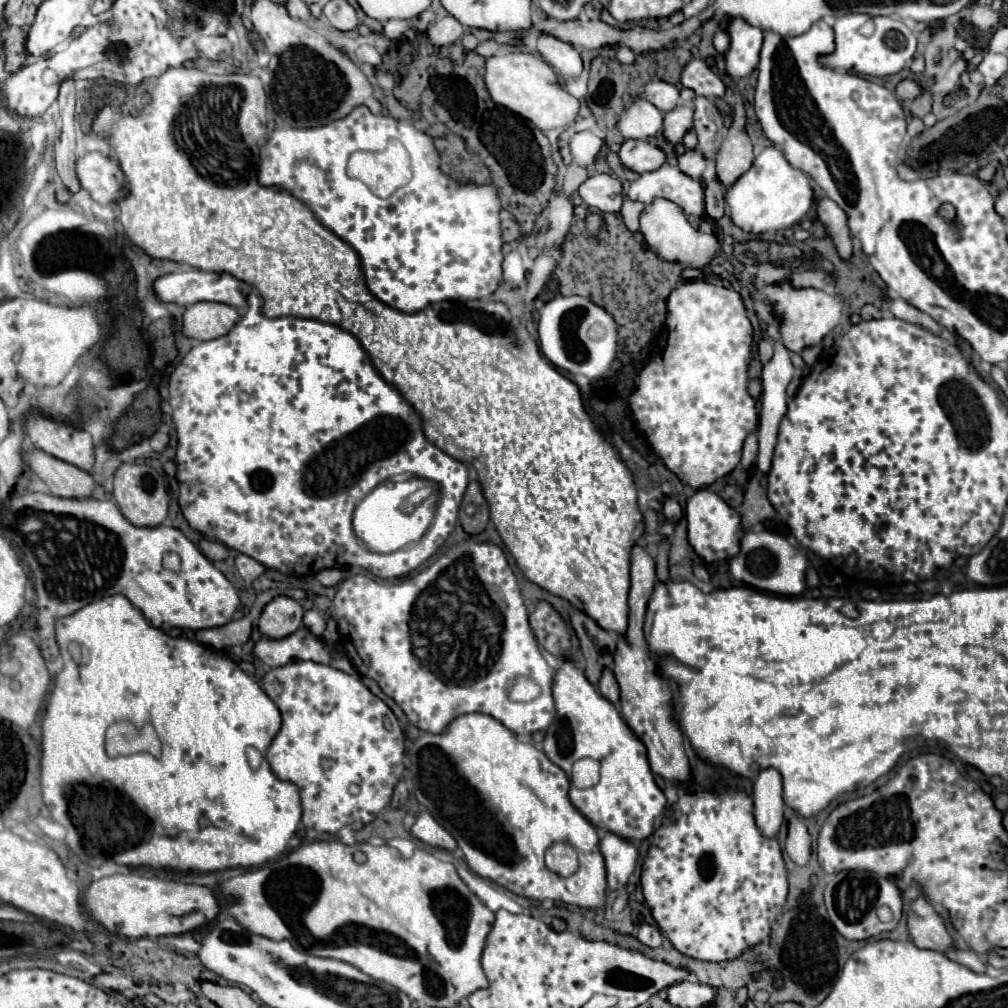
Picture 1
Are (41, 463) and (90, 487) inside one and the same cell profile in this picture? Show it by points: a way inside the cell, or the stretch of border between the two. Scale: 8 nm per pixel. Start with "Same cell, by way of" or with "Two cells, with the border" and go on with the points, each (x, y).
Same cell, by way of (49, 464)

